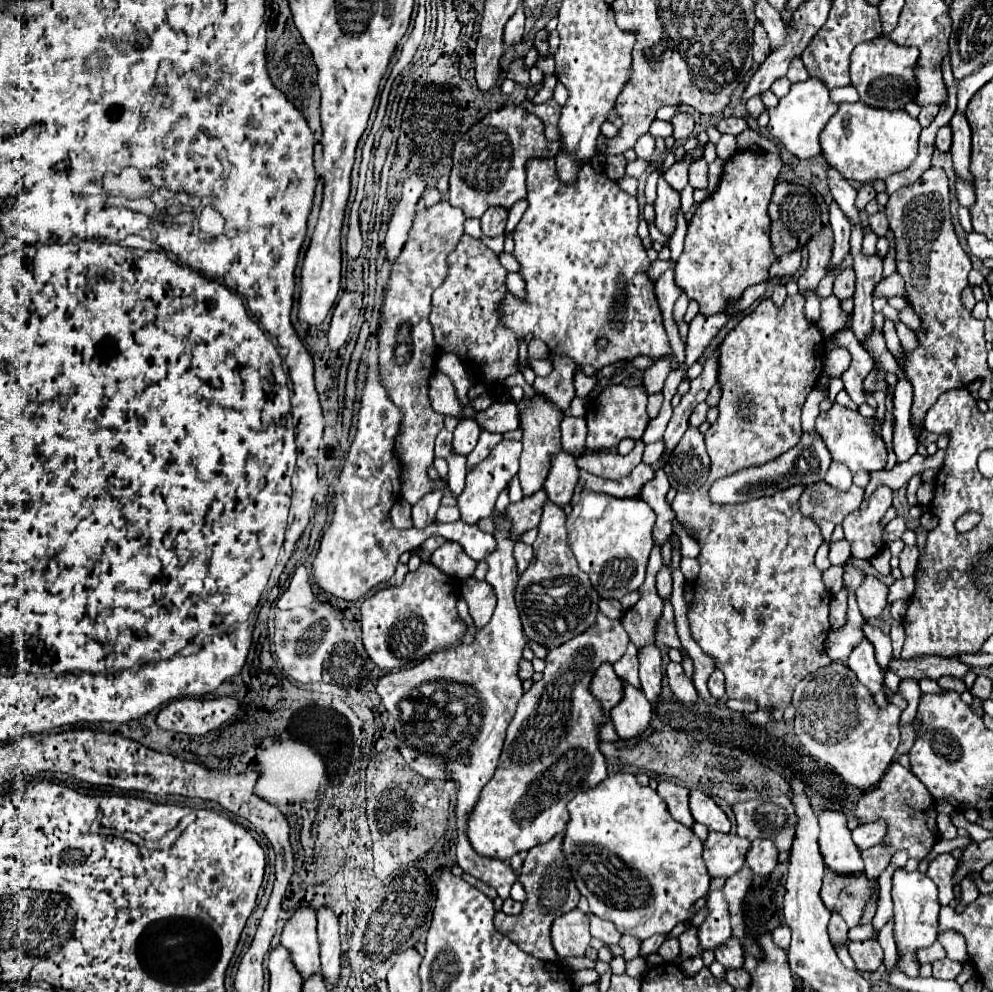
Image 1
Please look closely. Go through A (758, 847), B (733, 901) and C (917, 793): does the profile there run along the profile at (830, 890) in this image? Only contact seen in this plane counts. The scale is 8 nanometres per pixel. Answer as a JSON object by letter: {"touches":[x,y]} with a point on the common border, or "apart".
{"A":"apart","B":"apart","C":{"touches":[868,877]}}

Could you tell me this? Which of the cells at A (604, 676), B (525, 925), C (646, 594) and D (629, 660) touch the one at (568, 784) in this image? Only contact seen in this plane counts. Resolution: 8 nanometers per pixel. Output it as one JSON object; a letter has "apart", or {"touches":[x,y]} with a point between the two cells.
{"A":{"touches":[592,693]},"B":{"touches":[543,843]},"C":{"touches":[624,630]},"D":{"touches":[623,654]}}

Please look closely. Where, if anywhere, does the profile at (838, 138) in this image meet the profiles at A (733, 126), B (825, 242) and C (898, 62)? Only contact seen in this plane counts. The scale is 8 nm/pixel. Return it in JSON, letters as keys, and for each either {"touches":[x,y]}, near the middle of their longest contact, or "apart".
{"A":"apart","B":"apart","C":{"touches":[879,108]}}

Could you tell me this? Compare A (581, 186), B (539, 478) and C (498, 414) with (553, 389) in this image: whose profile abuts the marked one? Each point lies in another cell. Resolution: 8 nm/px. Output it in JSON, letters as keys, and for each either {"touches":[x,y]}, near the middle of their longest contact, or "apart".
{"A":{"touches":[566,356]},"B":{"touches":[550,402]},"C":"apart"}

